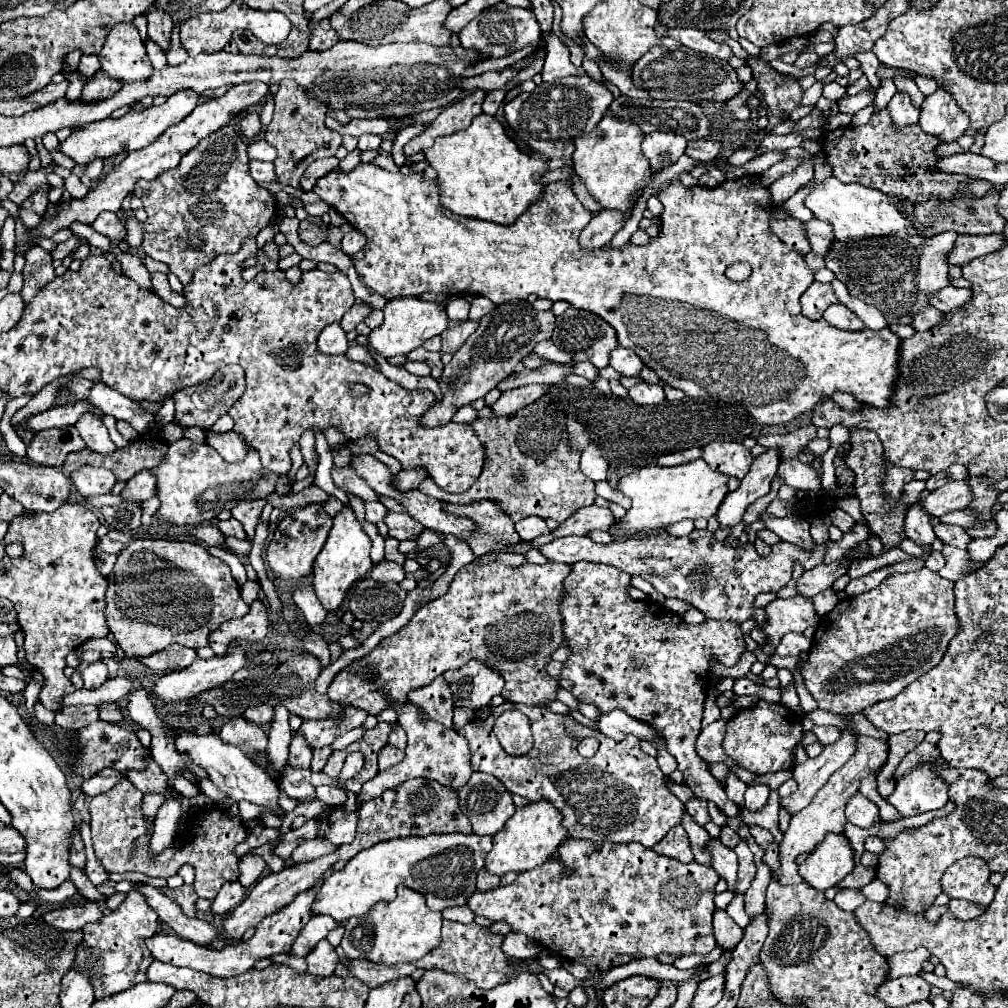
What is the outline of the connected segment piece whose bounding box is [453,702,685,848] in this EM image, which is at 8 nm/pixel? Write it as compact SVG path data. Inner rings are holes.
M503 702L497 706L487 720L471 720L465 726L453 726L461 736L467 738L469 750L471 750L471 764L473 772L485 772L493 774L511 794L525 796L529 802L537 800L549 800L555 808L561 810L563 814L563 826L567 828L571 838L579 840L591 840L591 842L639 842L647 848L655 846L659 840L665 838L665 834L681 824L685 805L682 803L665 784L665 774L659 770L657 760L645 754L639 746L639 738L633 734L627 736L625 740L617 742L613 738L607 738L605 734L599 734L599 730L589 728L579 724L571 714L553 714L545 706L523 706L523 704L513 704L513 702ZM519 708L531 722L535 746L527 756L509 756L501 748L497 736L493 734L493 724L501 716L501 712ZM595 736L601 746L593 758L583 758L577 752L577 744L587 738Z

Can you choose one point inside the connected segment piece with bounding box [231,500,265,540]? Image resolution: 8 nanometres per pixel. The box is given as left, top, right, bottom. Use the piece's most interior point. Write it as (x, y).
(247, 512)

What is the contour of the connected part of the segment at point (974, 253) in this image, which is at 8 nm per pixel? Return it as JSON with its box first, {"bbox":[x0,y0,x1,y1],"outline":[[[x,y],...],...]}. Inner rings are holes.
{"bbox":[949,234,1007,266],"outline":[[[985,234],[985,236],[957,236],[955,248],[949,254],[949,264],[963,266],[971,262],[973,258],[979,258],[983,254],[991,254],[1007,244],[1003,234]]]}

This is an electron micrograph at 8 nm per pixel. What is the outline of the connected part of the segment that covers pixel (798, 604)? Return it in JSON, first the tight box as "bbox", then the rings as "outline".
{"bbox":[761,596,819,654],"outline":[[[795,596],[795,598],[777,598],[767,608],[769,622],[765,624],[763,632],[769,636],[769,642],[761,646],[765,654],[773,654],[779,640],[787,632],[805,632],[811,626],[819,624],[819,616],[813,610],[811,598]]]}

